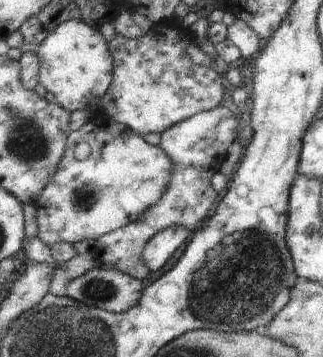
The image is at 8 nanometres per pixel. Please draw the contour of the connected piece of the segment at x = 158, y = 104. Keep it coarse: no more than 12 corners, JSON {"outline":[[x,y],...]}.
{"outline":[[188,27],[108,43],[101,110],[165,133],[221,106],[224,75],[189,59]]}

